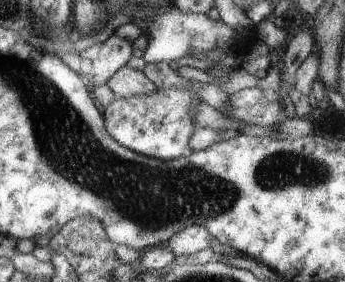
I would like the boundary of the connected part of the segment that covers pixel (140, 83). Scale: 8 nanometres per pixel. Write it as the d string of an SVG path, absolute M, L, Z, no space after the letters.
M124 66L107 83L109 89L118 98L133 98L150 95L158 90L157 85L144 73Z

